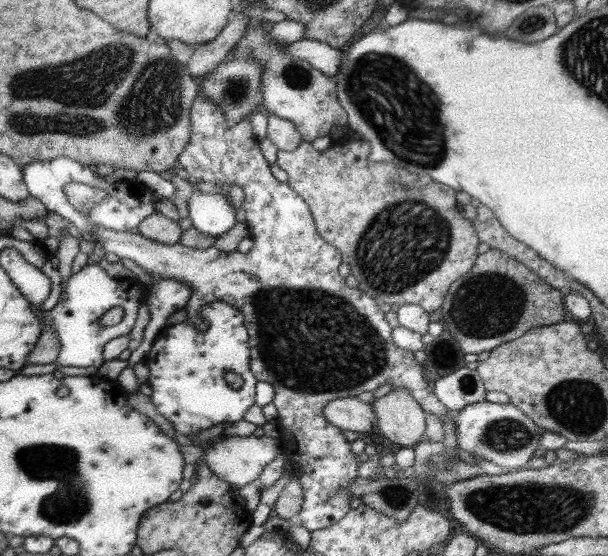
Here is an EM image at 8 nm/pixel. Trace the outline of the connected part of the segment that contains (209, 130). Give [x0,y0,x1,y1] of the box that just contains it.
[90,92,448,533]

